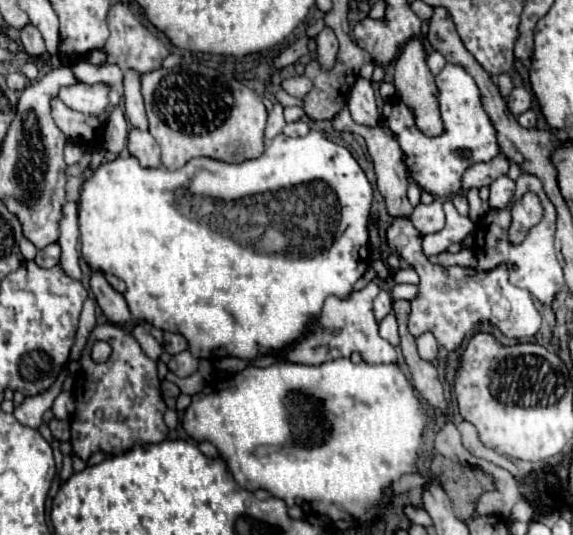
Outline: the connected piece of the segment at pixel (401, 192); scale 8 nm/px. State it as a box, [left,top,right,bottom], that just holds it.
[332,107,412,219]

